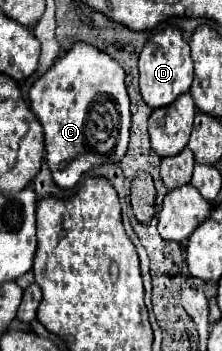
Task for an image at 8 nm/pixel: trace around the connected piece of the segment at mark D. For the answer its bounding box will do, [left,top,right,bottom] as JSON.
[139,28,193,108]

